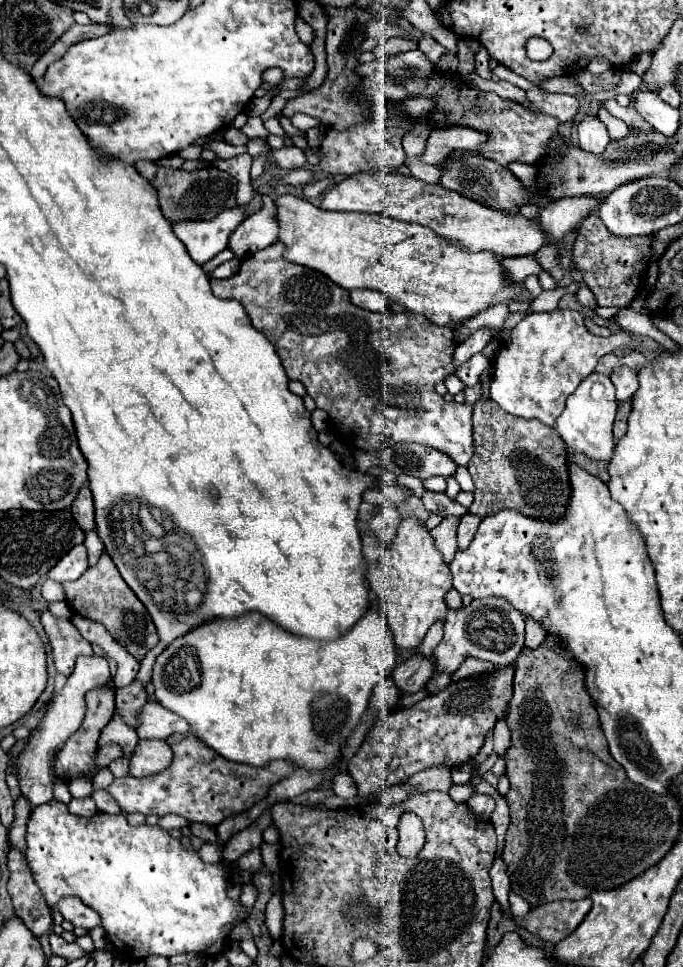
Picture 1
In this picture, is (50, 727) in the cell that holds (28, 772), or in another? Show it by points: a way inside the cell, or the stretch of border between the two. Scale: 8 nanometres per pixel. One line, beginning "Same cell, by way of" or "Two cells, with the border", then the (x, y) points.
Same cell, by way of (41, 751)

